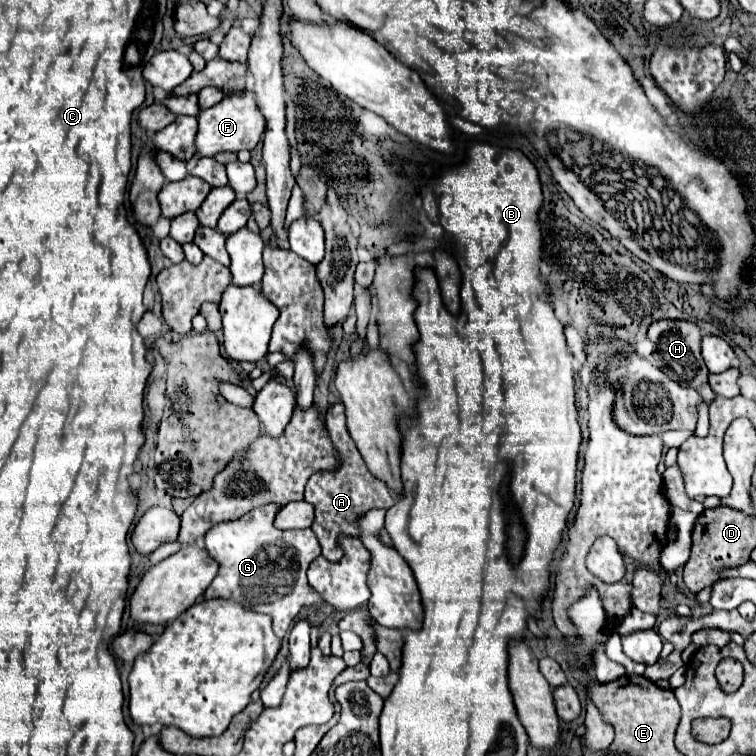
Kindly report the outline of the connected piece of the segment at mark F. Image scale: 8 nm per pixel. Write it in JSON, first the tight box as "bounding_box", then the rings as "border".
{"bounding_box":[196,88,266,156],"border":[[[244,88],[242,94],[230,94],[220,104],[206,108],[198,116],[198,136],[196,148],[198,156],[214,156],[218,152],[240,152],[240,150],[254,150],[256,144],[262,140],[262,132],[266,128],[266,118],[262,116],[252,90]]]}

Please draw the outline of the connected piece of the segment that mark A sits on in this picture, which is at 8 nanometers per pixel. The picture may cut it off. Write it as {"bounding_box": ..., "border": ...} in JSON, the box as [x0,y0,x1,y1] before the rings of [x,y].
{"bounding_box":[304,403,396,562],"border":[[[337,403],[330,407],[330,426],[326,426],[326,428],[328,428],[328,432],[330,432],[330,438],[332,438],[336,450],[340,452],[342,466],[340,466],[336,472],[318,472],[318,474],[312,474],[310,480],[308,480],[308,484],[306,484],[304,500],[310,502],[310,504],[314,504],[314,508],[316,508],[316,518],[314,518],[312,530],[316,532],[316,536],[318,536],[318,540],[320,540],[322,556],[328,558],[330,562],[338,562],[338,560],[344,556],[342,546],[340,546],[340,542],[338,542],[340,536],[360,538],[358,518],[360,518],[364,512],[372,510],[372,508],[390,508],[390,506],[396,502],[396,496],[392,498],[392,492],[386,488],[386,484],[380,482],[380,480],[376,480],[376,478],[368,472],[364,460],[362,460],[362,456],[360,456],[360,452],[358,452],[358,448],[356,448],[356,444],[354,444],[354,440],[352,440],[348,428],[346,428],[346,414],[344,414],[344,405],[342,403]]]}

